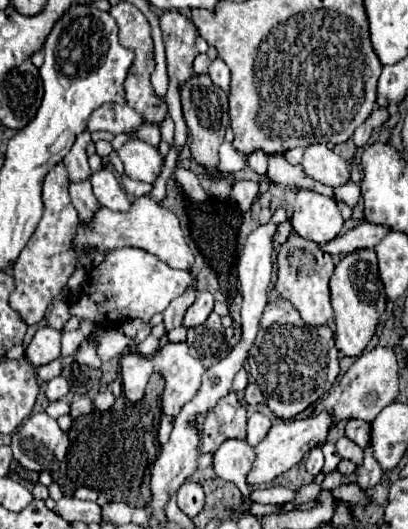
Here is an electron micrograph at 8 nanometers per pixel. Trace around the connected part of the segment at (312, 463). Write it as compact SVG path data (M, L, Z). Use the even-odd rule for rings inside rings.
M319 446L313 448L313 450L307 454L305 466L307 466L307 472L313 474L313 476L317 476L317 474L321 472L321 468L323 468L323 452L321 452Z

